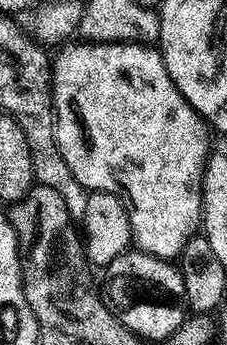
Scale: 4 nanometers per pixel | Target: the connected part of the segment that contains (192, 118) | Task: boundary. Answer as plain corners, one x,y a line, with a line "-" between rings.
68,42
50,60
56,141
66,166
83,188
123,198
129,209
132,239
141,252
175,261
202,224
202,174
210,155
209,125
174,86
155,47
146,44

